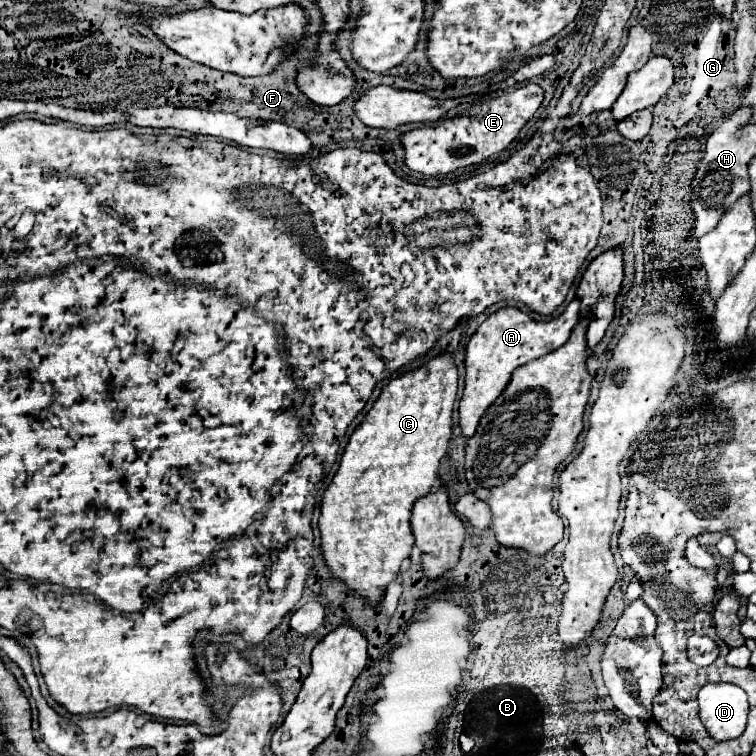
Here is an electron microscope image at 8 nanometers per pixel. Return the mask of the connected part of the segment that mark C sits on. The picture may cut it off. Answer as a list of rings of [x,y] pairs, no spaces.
[[[441,353],[415,371],[389,381],[363,423],[353,431],[341,465],[321,501],[321,549],[331,573],[343,579],[357,595],[375,605],[385,587],[395,579],[403,559],[411,555],[415,537],[411,533],[411,509],[417,497],[425,495],[437,481],[437,471],[453,429],[453,403],[457,395],[457,365],[451,353]]]

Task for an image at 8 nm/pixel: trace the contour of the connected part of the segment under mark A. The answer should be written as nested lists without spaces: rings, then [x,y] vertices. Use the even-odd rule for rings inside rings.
[[[501,307],[479,325],[479,329],[473,333],[465,347],[467,375],[465,391],[459,403],[459,425],[465,437],[471,437],[475,433],[481,415],[501,395],[501,391],[511,379],[511,373],[517,367],[559,349],[569,339],[571,329],[577,321],[579,309],[565,309],[559,317],[551,321],[535,321],[517,307]]]

